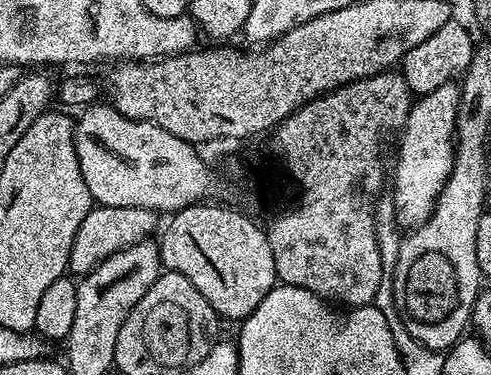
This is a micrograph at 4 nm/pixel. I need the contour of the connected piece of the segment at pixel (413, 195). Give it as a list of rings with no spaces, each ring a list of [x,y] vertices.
[[[451,83],[431,93],[421,94],[411,104],[406,125],[400,130],[402,142],[398,145],[398,162],[394,165],[394,190],[392,190],[396,221],[403,230],[415,229],[417,225],[423,225],[429,219],[436,199],[454,166],[454,132],[461,95],[461,88]]]

